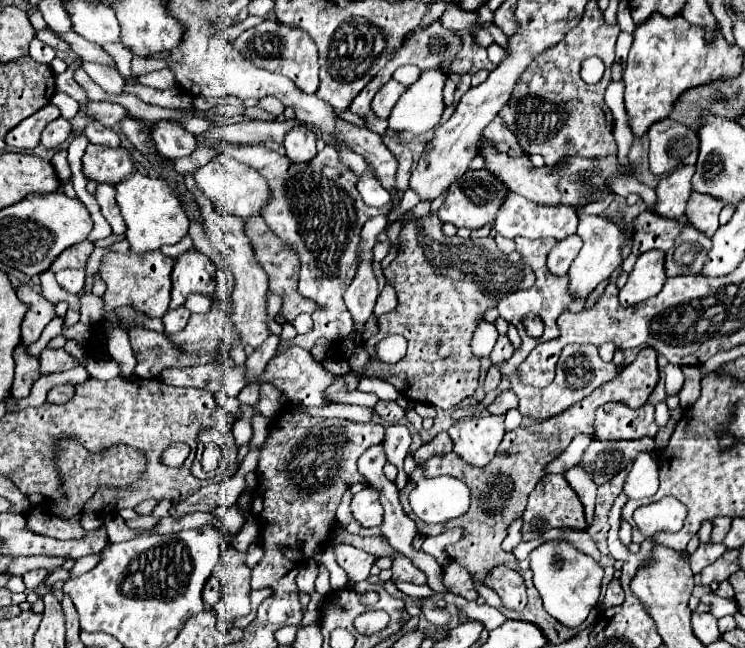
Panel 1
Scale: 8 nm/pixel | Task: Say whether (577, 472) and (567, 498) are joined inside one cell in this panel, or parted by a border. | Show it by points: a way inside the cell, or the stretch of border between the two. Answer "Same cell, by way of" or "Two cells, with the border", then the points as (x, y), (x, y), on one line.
Two cells, with the border (564, 475), (565, 479), (567, 479), (567, 481), (569, 482), (569, 485), (571, 485), (571, 487), (578, 494), (580, 494), (582, 498), (587, 526)

